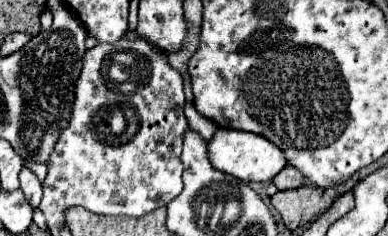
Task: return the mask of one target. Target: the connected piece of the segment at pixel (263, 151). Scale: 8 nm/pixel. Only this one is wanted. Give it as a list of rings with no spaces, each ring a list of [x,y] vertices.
[[[219,128],[213,138],[207,142],[207,152],[211,164],[225,172],[231,174],[243,182],[269,182],[277,172],[285,168],[285,156],[281,156],[281,150],[265,140],[263,136],[249,134],[249,132],[237,132],[237,130],[227,130]]]

